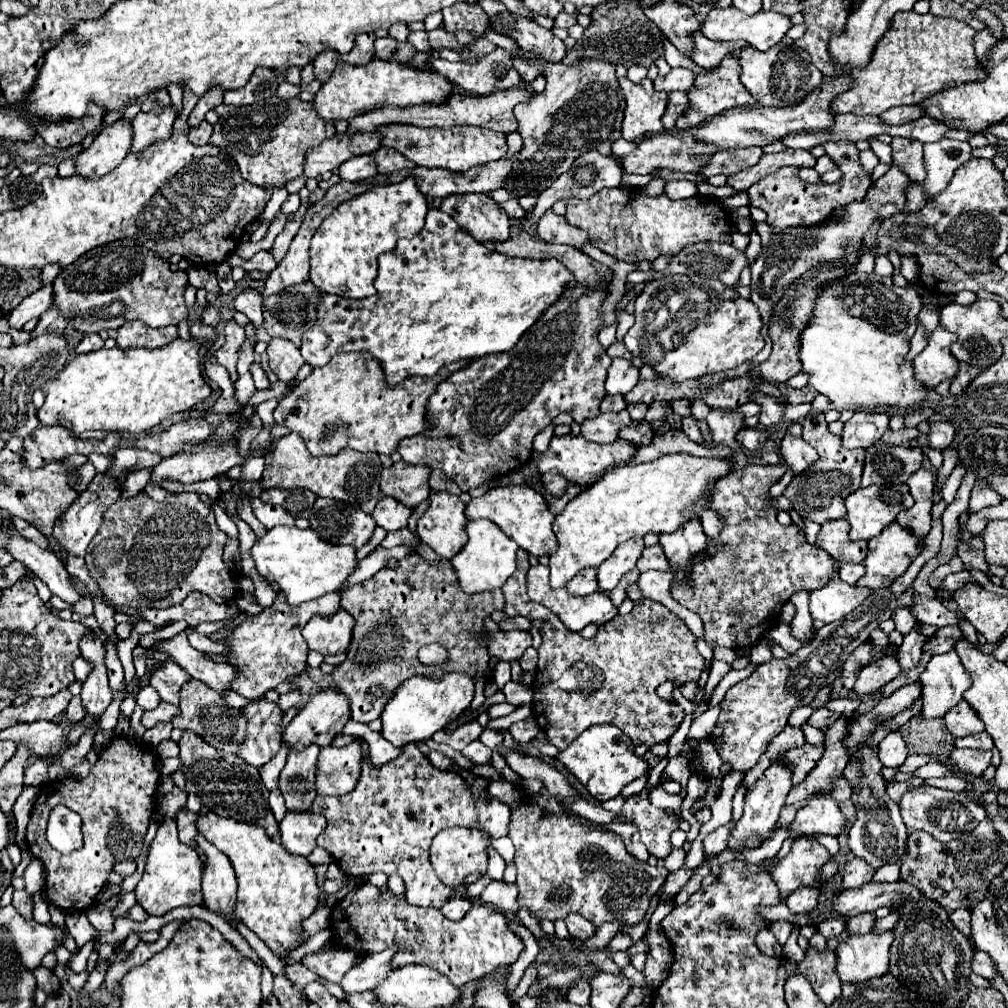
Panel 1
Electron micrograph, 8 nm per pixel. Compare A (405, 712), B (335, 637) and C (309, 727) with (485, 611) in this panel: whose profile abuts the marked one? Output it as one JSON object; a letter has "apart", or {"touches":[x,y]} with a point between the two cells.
{"A":{"touches":[399,685]},"B":{"touches":[352,626]},"C":{"touches":[345,696]}}

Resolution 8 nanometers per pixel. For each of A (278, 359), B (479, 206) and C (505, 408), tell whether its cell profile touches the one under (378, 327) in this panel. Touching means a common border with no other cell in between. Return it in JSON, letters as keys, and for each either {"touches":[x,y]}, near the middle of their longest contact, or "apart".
{"A":{"touches":[301,353]},"B":{"touches":[463,228]},"C":{"touches":[523,333]}}

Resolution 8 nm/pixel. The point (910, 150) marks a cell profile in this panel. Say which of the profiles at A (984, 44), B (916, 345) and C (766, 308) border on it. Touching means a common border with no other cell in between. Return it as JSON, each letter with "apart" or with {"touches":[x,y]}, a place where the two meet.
{"A":"apart","B":"apart","C":{"touches":[903,170]}}

